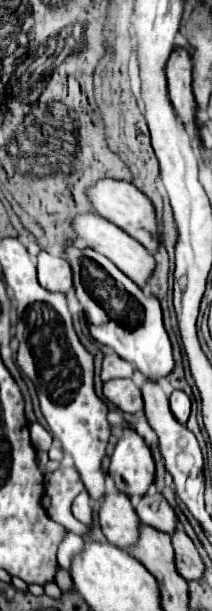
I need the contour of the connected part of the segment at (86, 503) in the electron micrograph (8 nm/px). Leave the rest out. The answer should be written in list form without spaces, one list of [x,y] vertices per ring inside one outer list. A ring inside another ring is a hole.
[[[82,491],[74,503],[72,503],[72,513],[78,521],[90,525],[92,523],[92,505],[90,505],[90,495],[86,491]]]

